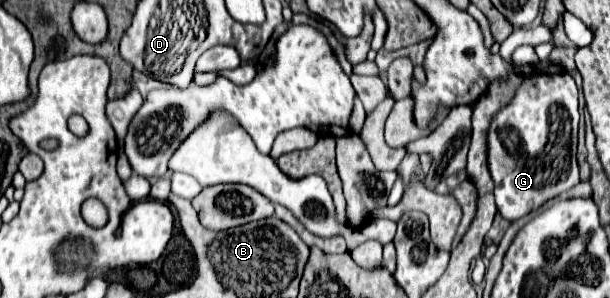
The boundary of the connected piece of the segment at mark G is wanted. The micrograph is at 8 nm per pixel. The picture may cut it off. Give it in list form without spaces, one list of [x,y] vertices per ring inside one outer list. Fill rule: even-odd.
[[[569,73],[525,77],[513,101],[501,109],[489,127],[489,171],[495,181],[499,213],[517,221],[537,211],[549,199],[579,183],[577,169],[577,85]]]

